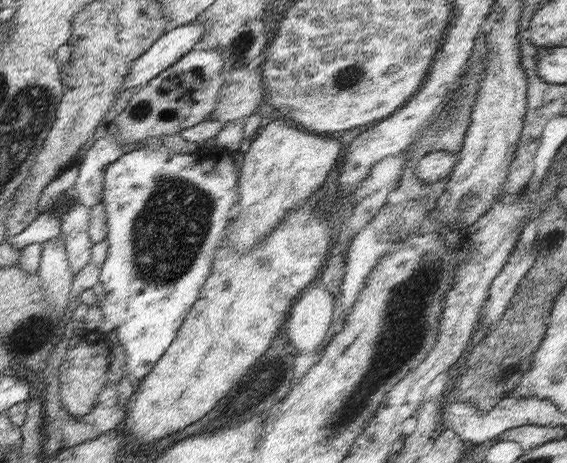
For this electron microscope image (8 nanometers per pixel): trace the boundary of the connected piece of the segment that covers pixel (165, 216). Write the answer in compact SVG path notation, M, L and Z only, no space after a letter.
M164 145L157 150L149 146L139 149L129 150L129 153L123 153L115 162L112 162L104 170L104 185L102 194L102 203L105 206L106 225L108 240L108 255L103 263L100 272L100 281L104 287L104 298L99 301L103 313L103 324L98 330L110 335L114 343L123 346L125 349L125 371L124 376L131 380L135 390L140 386L141 381L147 376L147 373L155 366L155 363L165 354L172 340L175 340L179 327L183 324L184 318L195 304L199 296L201 287L207 280L212 270L213 256L215 250L225 241L227 230L232 222L231 208L238 202L238 180L239 168L235 166L233 151L231 150L209 150L203 153L204 149L199 149L193 153L186 154L186 151L177 153L167 149Z

